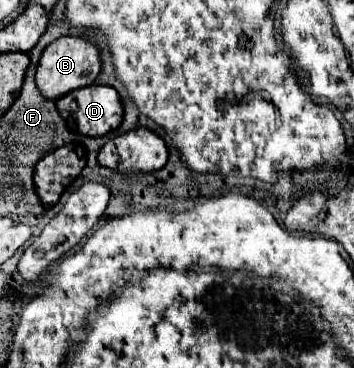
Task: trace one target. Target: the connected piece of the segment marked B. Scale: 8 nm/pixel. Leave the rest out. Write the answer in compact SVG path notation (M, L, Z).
M60 37L54 43L50 43L40 57L36 69L36 87L44 99L56 101L74 89L92 85L98 73L100 73L100 55L90 41L82 37Z

